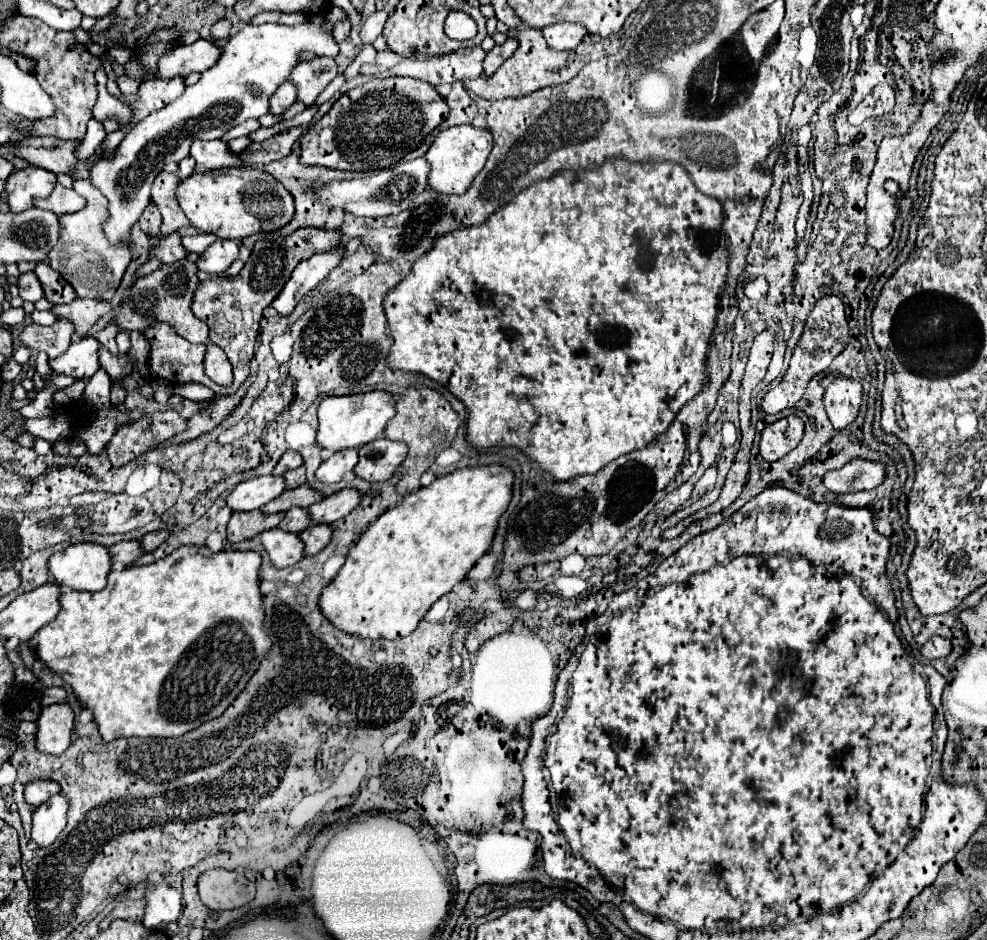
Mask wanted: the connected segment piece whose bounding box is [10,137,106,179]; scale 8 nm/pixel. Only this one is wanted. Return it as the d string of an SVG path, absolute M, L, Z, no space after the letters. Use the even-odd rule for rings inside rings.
M30 137L30 139L22 139L10 149L14 155L26 159L28 163L44 167L52 173L70 173L76 179L88 179L92 163L98 163L106 155L102 157L92 155L88 161L78 161L74 155L76 147L78 141L64 141L56 137ZM70 165L74 165L76 169L70 171Z

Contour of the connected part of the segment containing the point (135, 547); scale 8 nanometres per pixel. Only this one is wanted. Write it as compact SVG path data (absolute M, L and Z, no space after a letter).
M120 541L120 543L112 545L108 551L110 551L110 557L112 557L112 563L116 563L116 561L132 563L142 553L138 541Z

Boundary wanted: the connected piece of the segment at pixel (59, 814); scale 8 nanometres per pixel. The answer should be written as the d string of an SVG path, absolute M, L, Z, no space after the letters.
M52 795L48 803L42 803L40 807L36 807L30 841L36 843L36 847L52 845L64 829L66 811L68 811L68 799L64 799L64 795Z

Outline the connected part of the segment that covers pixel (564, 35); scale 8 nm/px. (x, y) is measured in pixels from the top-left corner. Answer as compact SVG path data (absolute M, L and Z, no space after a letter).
M554 23L542 29L544 31L544 39L552 49L572 49L576 47L582 37L588 33L582 25L576 23Z

